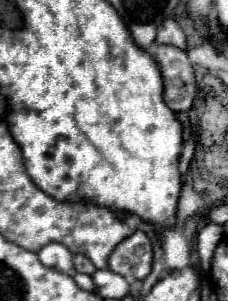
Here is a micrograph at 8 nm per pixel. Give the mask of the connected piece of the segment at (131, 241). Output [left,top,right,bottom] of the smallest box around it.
[109,231,153,279]

